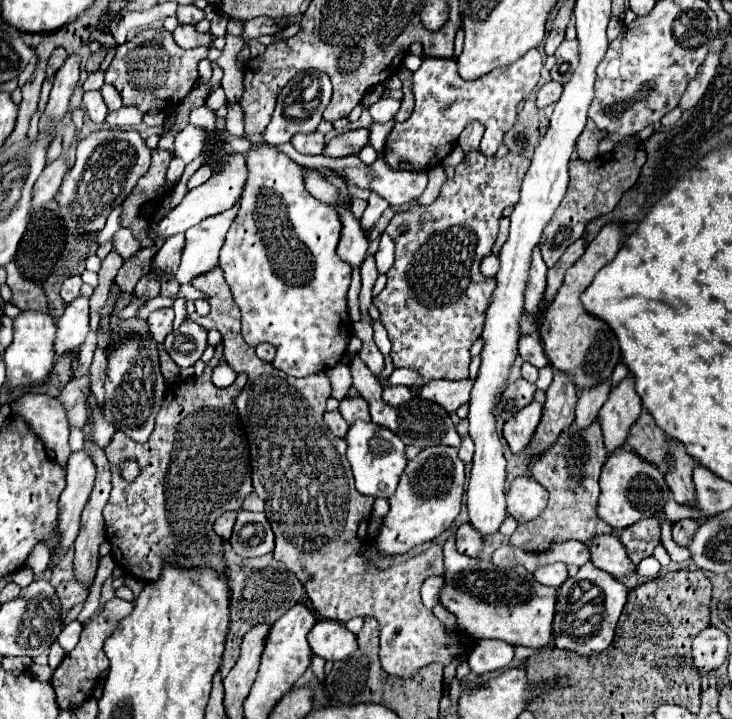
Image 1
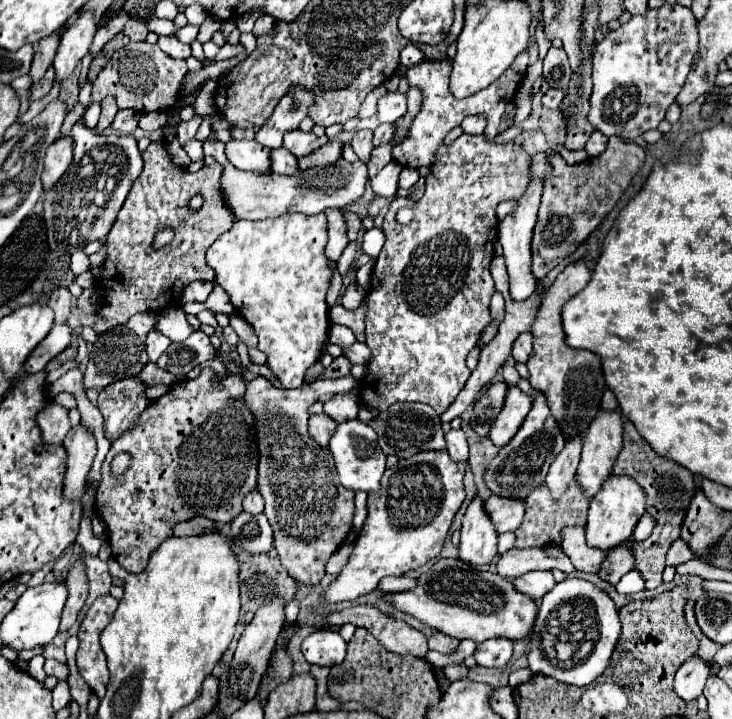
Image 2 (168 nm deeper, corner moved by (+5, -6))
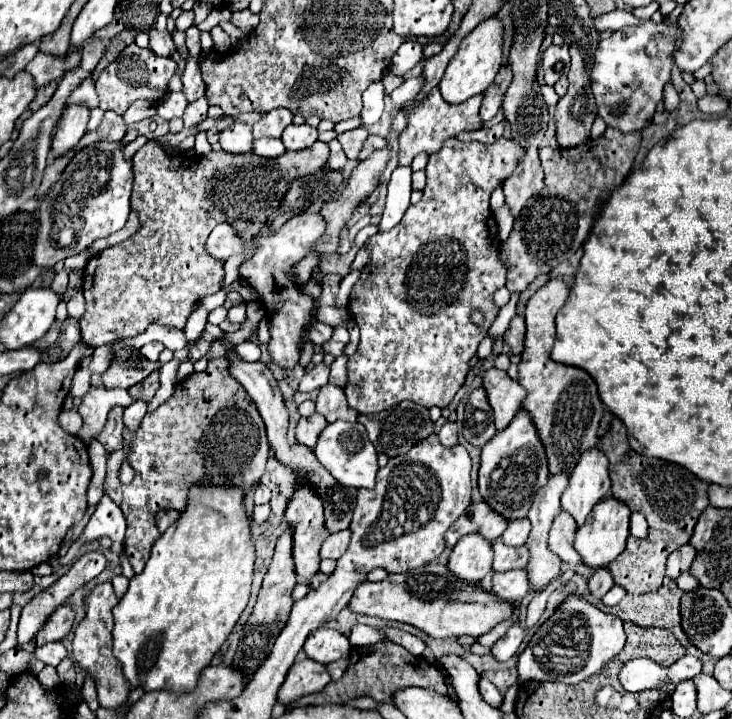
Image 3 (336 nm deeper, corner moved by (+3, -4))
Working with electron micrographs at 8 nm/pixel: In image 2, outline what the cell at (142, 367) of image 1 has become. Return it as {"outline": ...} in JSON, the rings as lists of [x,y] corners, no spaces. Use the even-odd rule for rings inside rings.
{"outline":[[[139,378],[121,380],[107,386],[97,400],[97,406],[105,420],[105,438],[113,442],[127,428],[135,424],[139,414],[149,406],[149,400],[143,396],[145,384],[139,384]]]}

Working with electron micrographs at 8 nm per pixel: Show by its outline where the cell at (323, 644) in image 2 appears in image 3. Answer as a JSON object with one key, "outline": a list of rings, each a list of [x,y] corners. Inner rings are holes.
{"outline":[[[317,628],[309,634],[303,650],[311,660],[319,664],[329,664],[347,656],[351,650],[351,644],[349,644],[349,638],[337,630]]]}

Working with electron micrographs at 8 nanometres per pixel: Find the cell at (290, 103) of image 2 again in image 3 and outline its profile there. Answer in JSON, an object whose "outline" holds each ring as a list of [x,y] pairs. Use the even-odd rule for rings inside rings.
{"outline":[[[275,108],[269,114],[265,114],[257,124],[253,124],[253,136],[255,138],[281,138],[283,130],[293,122],[291,110],[285,108]]]}

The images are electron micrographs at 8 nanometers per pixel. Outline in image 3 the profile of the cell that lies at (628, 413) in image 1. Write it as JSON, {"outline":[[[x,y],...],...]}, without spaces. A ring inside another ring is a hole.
{"outline":[[[589,450],[585,452],[577,466],[571,472],[571,480],[567,490],[561,496],[561,506],[567,510],[577,524],[581,526],[593,506],[605,498],[611,490],[609,480],[609,460],[605,458],[603,450]]]}

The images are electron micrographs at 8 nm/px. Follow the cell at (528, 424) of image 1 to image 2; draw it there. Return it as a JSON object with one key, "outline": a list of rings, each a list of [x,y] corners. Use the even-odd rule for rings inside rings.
{"outline":[[[509,386],[505,404],[503,404],[499,416],[493,420],[491,432],[489,432],[489,438],[497,448],[507,444],[507,440],[511,440],[511,436],[515,436],[515,432],[519,430],[519,424],[523,424],[521,422],[523,416],[527,416],[527,412],[531,410],[531,402],[533,402],[533,398],[529,394],[521,392],[517,386]]]}

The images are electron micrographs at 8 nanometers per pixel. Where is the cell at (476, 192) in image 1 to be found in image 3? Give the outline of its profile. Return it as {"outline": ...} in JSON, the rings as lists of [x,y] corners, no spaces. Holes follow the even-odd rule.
{"outline":[[[447,138],[445,144],[441,146],[441,150],[437,154],[429,156],[427,162],[427,186],[423,190],[423,198],[409,206],[403,220],[389,232],[379,232],[375,236],[369,238],[369,246],[371,246],[371,260],[361,268],[361,278],[359,282],[353,286],[351,290],[351,298],[349,298],[349,312],[353,316],[353,320],[357,322],[359,330],[361,330],[361,342],[357,352],[349,358],[349,382],[345,386],[345,396],[351,408],[355,408],[359,414],[377,414],[393,404],[399,404],[401,400],[411,400],[417,402],[425,408],[431,406],[439,406],[445,408],[449,406],[449,402],[455,398],[457,390],[463,386],[467,374],[469,374],[469,360],[477,354],[477,346],[479,342],[487,336],[489,326],[493,324],[493,320],[497,318],[499,308],[493,304],[493,292],[497,288],[505,286],[505,266],[499,260],[499,238],[497,238],[497,222],[495,216],[489,208],[489,198],[491,192],[501,186],[505,182],[505,178],[509,178],[509,174],[513,174],[513,168],[521,162],[521,158],[525,156],[525,148],[521,148],[517,142],[513,142],[511,138],[499,138],[493,144],[483,144],[483,142],[461,142],[457,138]],[[479,308],[485,314],[485,328],[479,328],[471,322],[471,310]]]}

